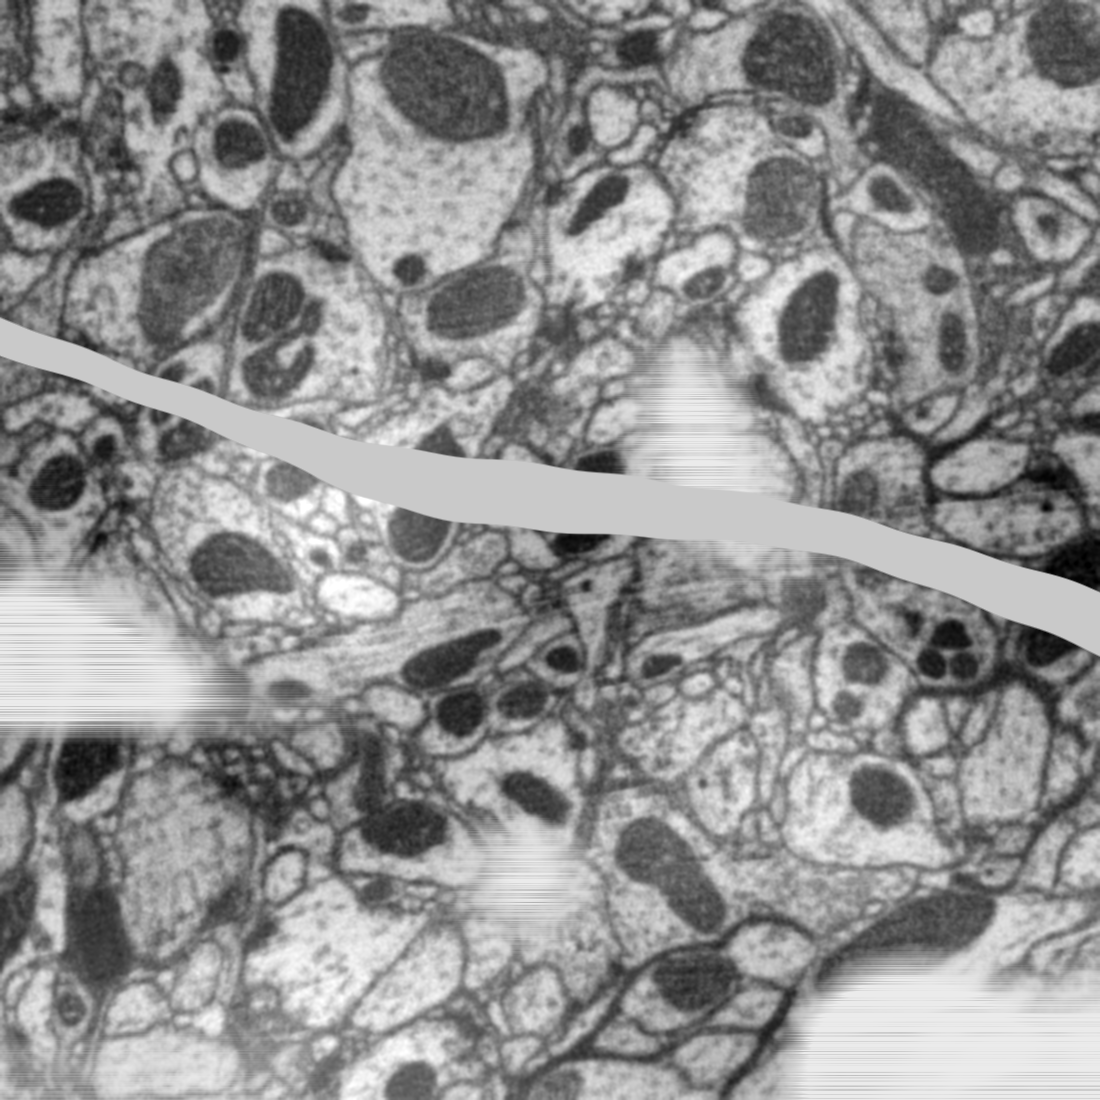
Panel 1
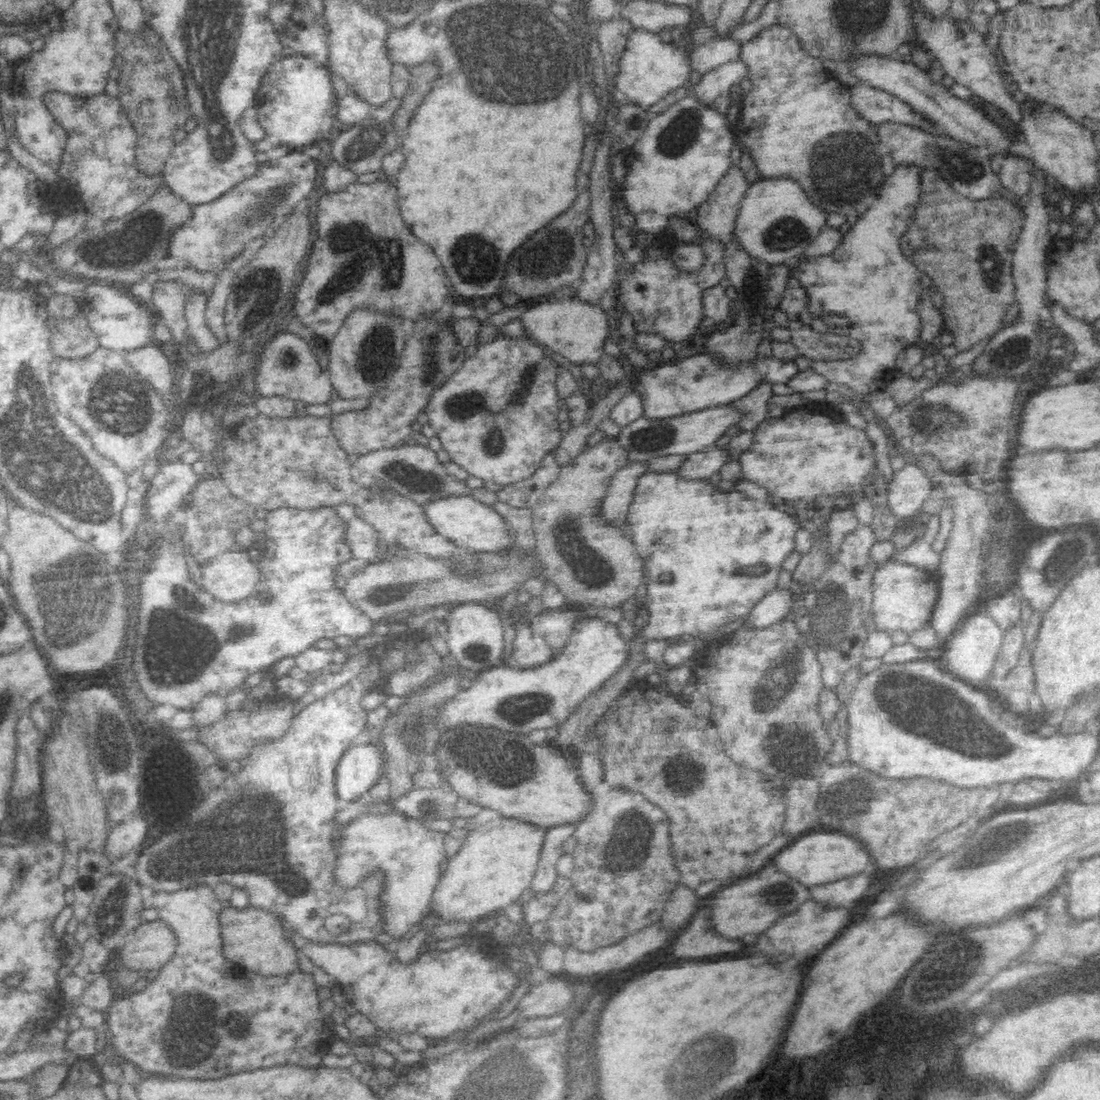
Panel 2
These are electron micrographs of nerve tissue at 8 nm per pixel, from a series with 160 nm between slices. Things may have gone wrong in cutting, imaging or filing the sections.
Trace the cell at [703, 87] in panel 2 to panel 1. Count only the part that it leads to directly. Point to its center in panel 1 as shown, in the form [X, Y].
[645, 137]

